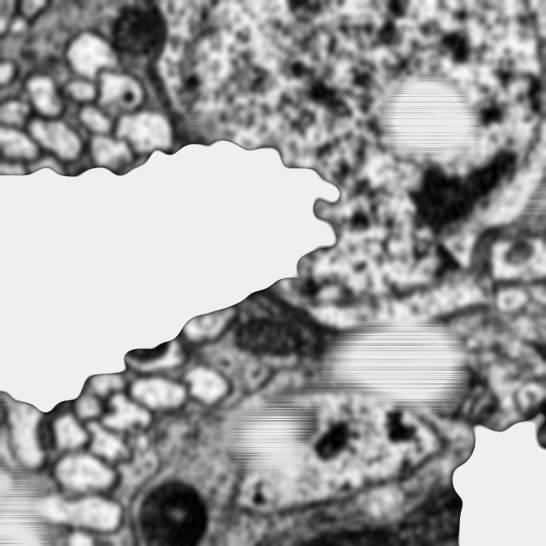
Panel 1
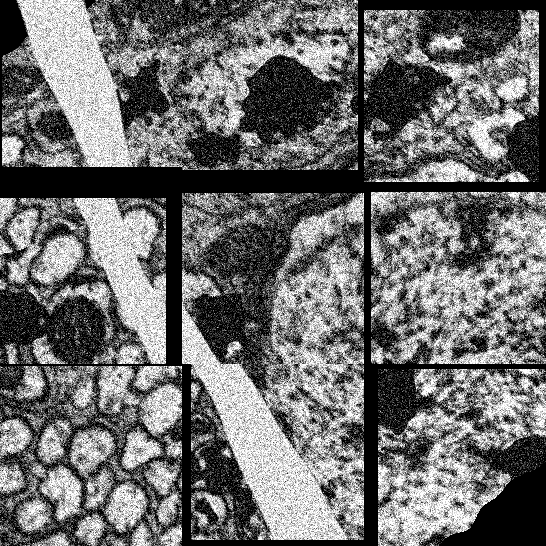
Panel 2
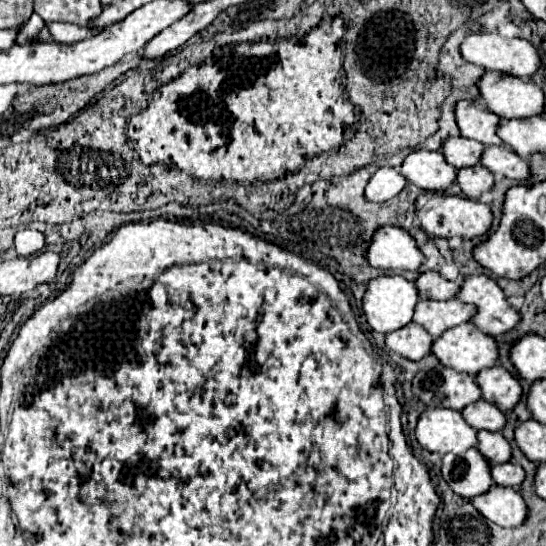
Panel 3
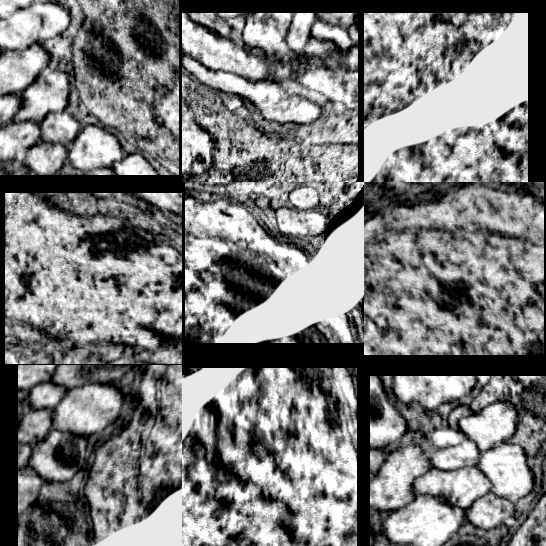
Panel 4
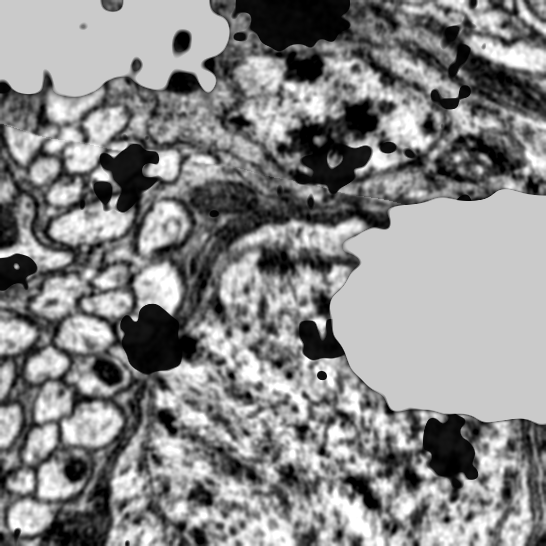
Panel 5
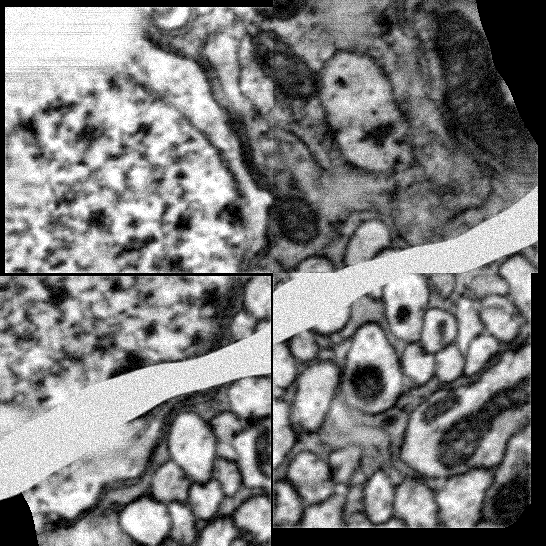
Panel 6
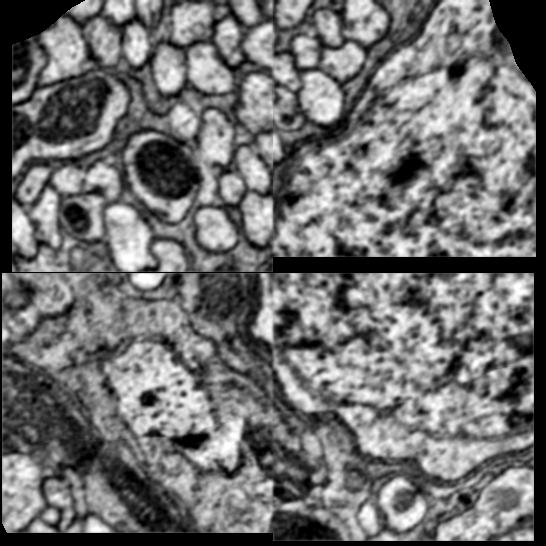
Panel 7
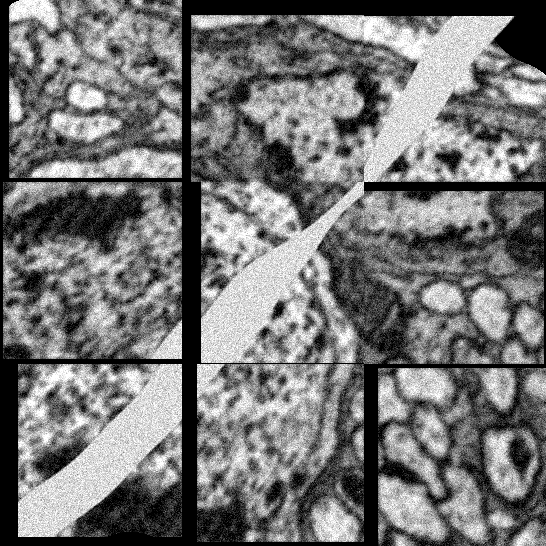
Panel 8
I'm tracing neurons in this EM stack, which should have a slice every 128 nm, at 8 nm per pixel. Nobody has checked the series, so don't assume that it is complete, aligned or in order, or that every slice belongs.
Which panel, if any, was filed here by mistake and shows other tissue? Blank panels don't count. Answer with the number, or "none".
none

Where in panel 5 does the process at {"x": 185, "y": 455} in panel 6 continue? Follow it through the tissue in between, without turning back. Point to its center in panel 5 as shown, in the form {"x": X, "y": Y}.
{"x": 95, "y": 424}

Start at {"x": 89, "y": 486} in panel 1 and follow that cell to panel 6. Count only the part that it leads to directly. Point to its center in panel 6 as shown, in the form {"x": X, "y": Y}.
{"x": 499, "y": 318}

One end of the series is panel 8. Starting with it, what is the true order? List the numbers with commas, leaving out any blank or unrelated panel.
8, 4, 3, 5, 1, 2, 7, 6

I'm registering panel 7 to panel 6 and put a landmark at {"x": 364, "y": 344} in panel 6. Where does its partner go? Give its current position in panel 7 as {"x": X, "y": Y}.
{"x": 179, "y": 208}

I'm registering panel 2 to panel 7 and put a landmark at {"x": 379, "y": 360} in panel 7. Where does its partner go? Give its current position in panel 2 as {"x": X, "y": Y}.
{"x": 437, "y": 271}

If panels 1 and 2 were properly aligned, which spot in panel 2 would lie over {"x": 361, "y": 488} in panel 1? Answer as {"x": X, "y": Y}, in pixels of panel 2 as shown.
{"x": 247, "y": 44}

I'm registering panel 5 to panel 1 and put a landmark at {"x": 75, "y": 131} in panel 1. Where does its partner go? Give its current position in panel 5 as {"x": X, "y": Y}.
{"x": 33, "y": 420}

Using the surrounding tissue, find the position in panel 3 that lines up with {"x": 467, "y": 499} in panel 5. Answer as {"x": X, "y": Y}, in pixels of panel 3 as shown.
{"x": 58, "y": 512}

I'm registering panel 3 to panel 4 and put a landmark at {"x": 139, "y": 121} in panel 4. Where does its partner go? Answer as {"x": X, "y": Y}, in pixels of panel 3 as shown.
{"x": 398, "y": 136}

